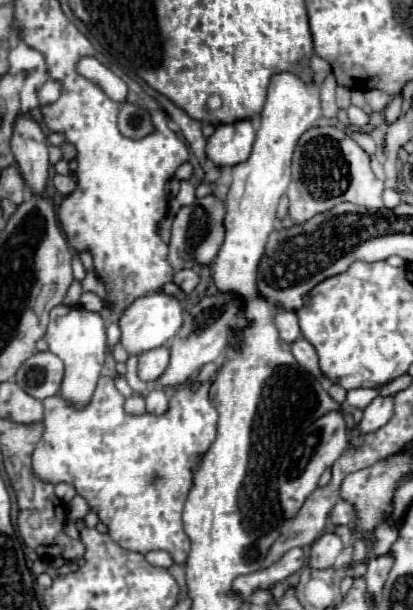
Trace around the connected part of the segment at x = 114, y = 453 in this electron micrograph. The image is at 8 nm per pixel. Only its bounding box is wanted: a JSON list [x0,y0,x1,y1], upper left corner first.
[33,376,217,564]

